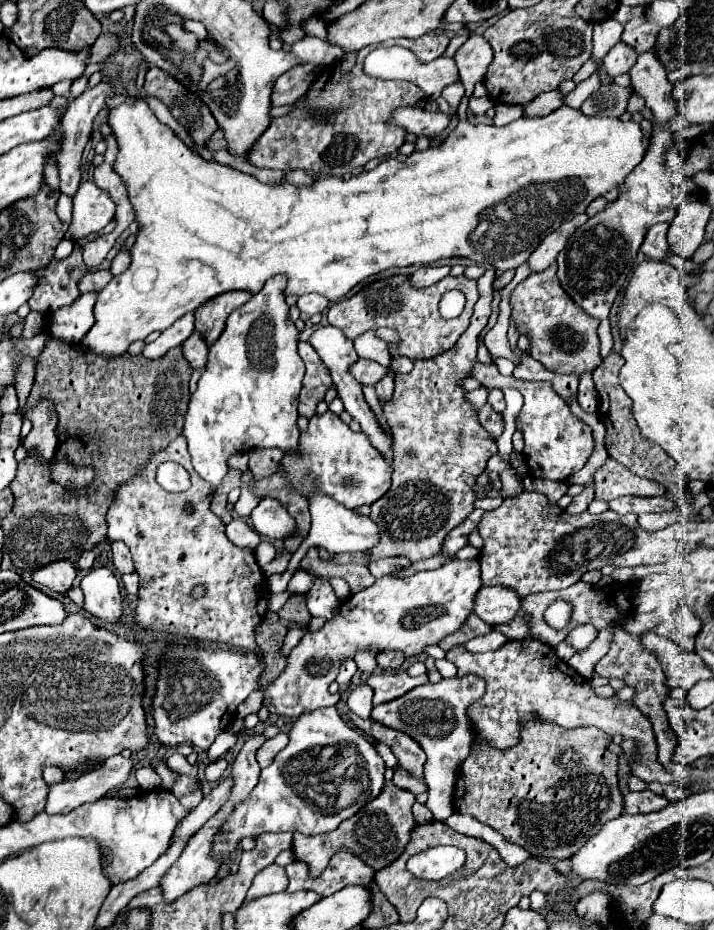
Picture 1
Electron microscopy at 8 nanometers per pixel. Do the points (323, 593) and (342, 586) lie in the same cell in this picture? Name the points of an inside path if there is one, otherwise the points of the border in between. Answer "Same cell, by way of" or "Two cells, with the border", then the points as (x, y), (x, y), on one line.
Two cells, with the border (329, 580), (332, 589), (334, 589), (336, 597), (338, 597), (338, 599), (341, 602)

